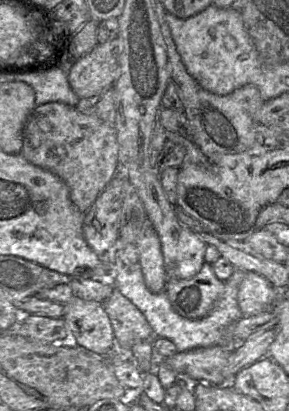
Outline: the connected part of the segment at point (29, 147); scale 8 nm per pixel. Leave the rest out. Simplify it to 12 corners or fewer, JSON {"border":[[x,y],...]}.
{"border":[[49,102],[20,154],[86,213],[116,175],[114,125]]}

